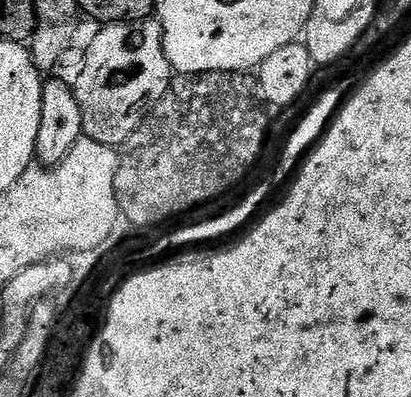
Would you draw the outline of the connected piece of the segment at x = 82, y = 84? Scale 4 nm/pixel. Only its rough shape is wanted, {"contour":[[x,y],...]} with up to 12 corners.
{"contour":[[113,22],[73,89],[84,135],[119,148],[171,89],[163,25]]}

